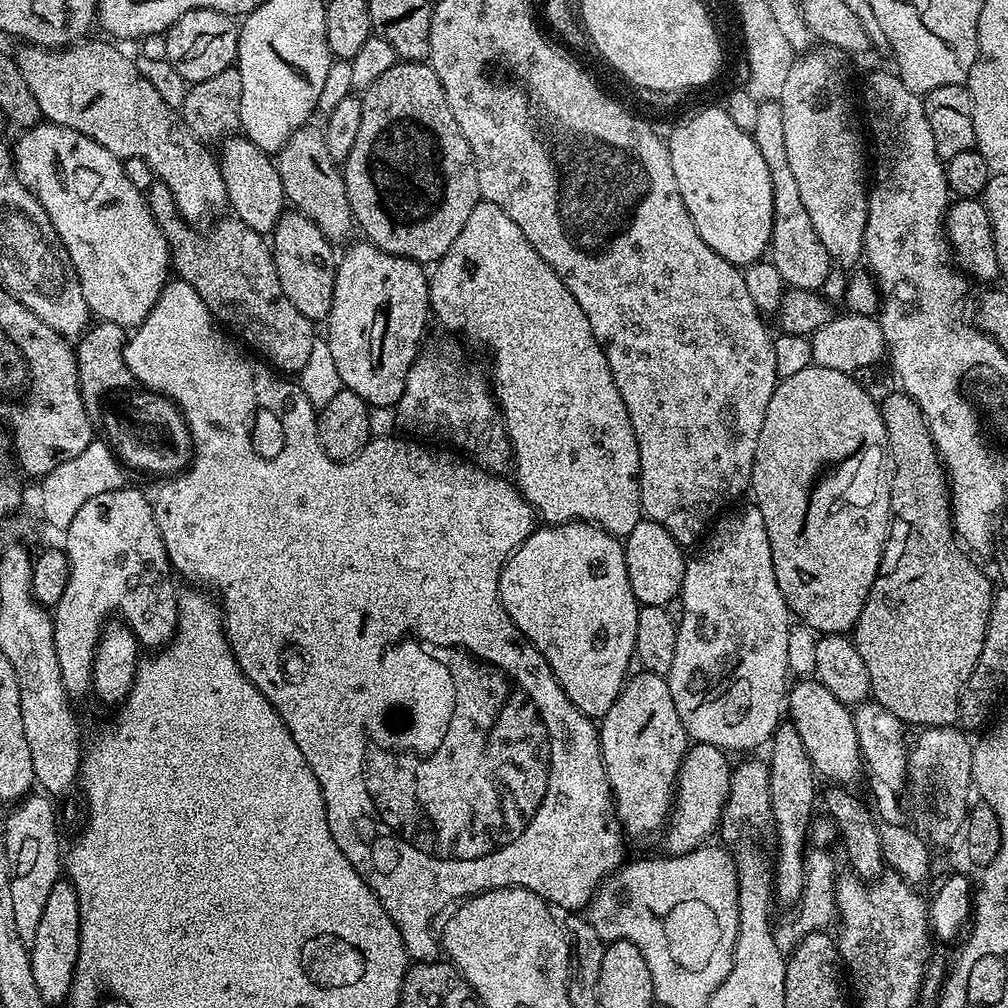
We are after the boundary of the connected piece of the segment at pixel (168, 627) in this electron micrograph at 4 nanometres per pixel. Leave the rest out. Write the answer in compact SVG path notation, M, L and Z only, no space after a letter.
M131 486L97 494L79 507L67 531L63 533L62 547L68 554L70 578L66 582L66 590L62 590L62 598L58 598L54 605L51 617L54 650L58 654L58 666L62 670L62 686L66 686L69 697L89 695L92 686L92 663L100 633L115 617L112 616L115 612L136 635L136 643L145 649L163 648L176 633L178 588L172 585L173 573L170 571L166 546L160 537L152 506L153 501L149 497L147 500L138 489Z

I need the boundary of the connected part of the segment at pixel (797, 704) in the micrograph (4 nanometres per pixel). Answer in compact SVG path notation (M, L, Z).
M800 678L789 687L786 693L786 716L798 734L802 737L802 746L806 746L806 754L810 754L810 762L816 767L817 773L824 776L836 786L852 786L852 783L860 776L862 772L862 757L860 747L858 746L858 734L852 721L852 712L849 705L838 702L826 686L822 686L819 680L815 678Z

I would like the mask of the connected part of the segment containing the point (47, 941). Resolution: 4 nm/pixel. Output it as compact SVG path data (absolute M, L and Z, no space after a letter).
M61 878L54 882L50 898L46 898L46 907L42 909L42 918L34 938L30 941L30 966L34 970L34 983L45 1006L60 1004L69 999L72 990L72 978L76 973L77 952L80 949L80 907L78 894L72 881Z

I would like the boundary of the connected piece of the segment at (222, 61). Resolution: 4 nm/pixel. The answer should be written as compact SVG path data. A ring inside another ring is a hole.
M195 8L182 14L182 18L178 18L178 22L168 29L165 35L167 59L189 85L214 78L214 74L222 74L222 70L233 67L240 33L237 21L232 20L235 19L226 12L213 8Z

